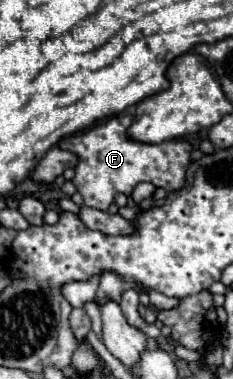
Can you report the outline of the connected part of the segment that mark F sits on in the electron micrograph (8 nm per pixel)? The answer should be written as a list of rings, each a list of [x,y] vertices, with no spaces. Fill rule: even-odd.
[[[112,116],[82,134],[72,134],[60,140],[60,148],[70,150],[80,158],[72,182],[84,198],[86,206],[106,212],[108,206],[114,202],[116,194],[122,192],[130,196],[134,186],[140,182],[152,182],[156,188],[164,188],[166,192],[182,188],[186,168],[190,164],[192,146],[182,140],[166,140],[162,144],[134,142],[126,136],[132,120],[132,116]]]

